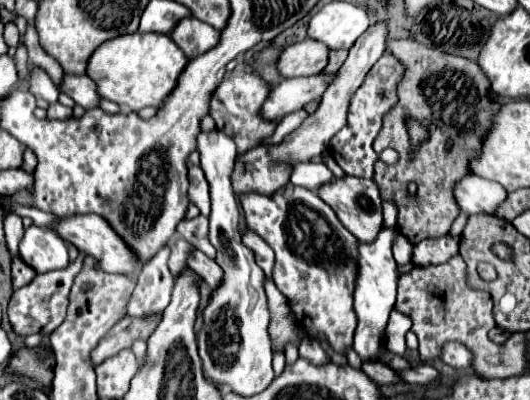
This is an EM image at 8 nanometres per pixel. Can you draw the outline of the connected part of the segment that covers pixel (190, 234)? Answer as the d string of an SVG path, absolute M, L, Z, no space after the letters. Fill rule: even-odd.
M197 216L193 220L183 220L179 226L177 226L177 232L193 242L203 254L207 254L209 258L215 258L215 248L211 246L211 242L207 240L207 226L209 226L209 220L205 216Z

